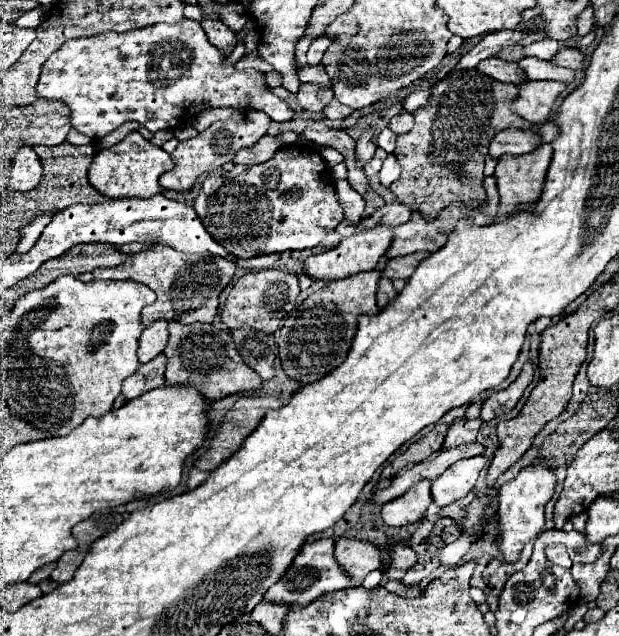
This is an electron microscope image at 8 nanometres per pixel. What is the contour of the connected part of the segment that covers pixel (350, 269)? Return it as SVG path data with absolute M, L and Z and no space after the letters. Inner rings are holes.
M375 226L371 230L355 232L353 236L343 238L337 248L307 258L305 274L309 274L313 280L337 280L337 278L341 280L341 278L353 276L353 274L363 272L363 270L373 270L377 266L379 258L391 246L391 236L393 236L393 228L389 228L389 226Z

